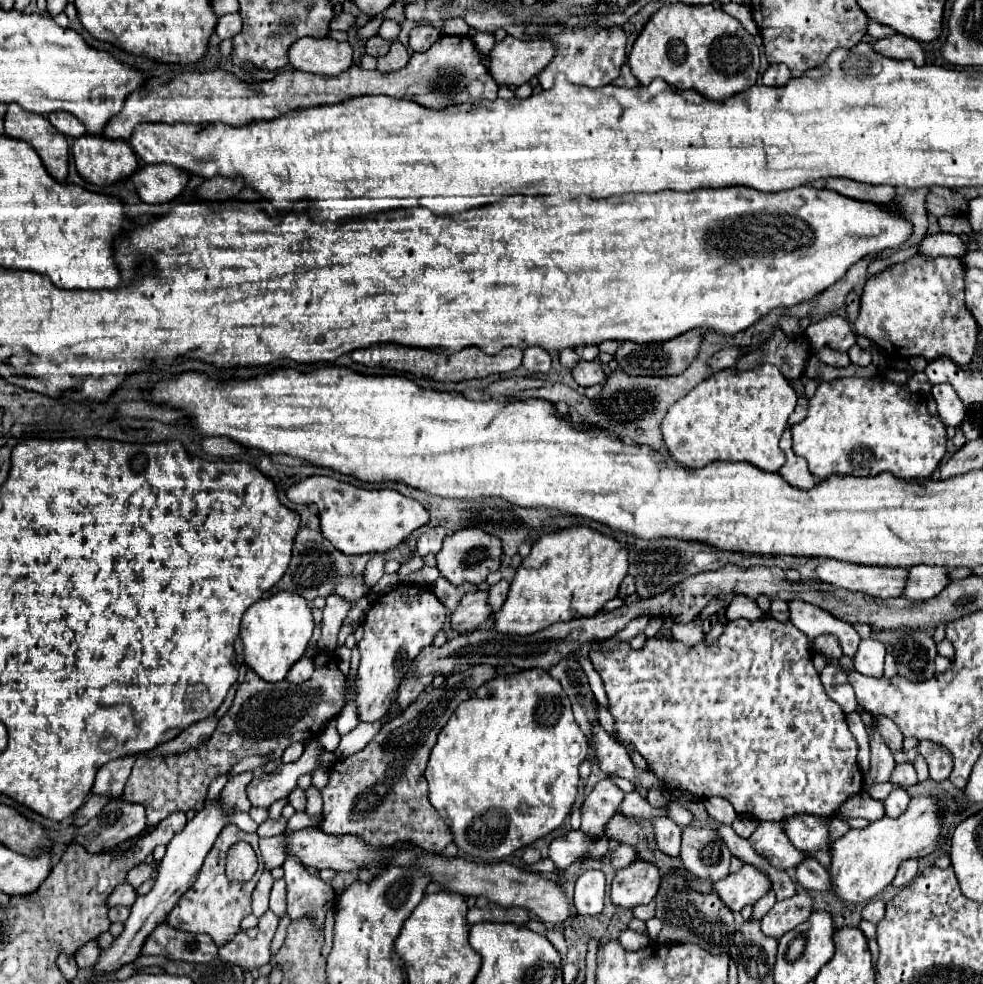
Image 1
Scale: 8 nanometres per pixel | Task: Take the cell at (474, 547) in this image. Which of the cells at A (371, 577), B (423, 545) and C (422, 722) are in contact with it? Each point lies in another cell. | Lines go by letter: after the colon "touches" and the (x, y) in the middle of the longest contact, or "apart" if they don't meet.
A: apart
B: touches (442, 544)
C: apart

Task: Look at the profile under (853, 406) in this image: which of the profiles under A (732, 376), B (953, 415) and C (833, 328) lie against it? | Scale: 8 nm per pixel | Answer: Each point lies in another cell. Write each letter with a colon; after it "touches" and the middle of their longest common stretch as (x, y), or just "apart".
A: touches (801, 456)
B: touches (942, 419)
C: apart

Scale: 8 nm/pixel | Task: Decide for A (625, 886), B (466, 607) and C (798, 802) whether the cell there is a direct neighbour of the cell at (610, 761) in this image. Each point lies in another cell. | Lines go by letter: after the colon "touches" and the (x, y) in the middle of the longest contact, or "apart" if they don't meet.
A: apart
B: apart
C: touches (655, 777)

